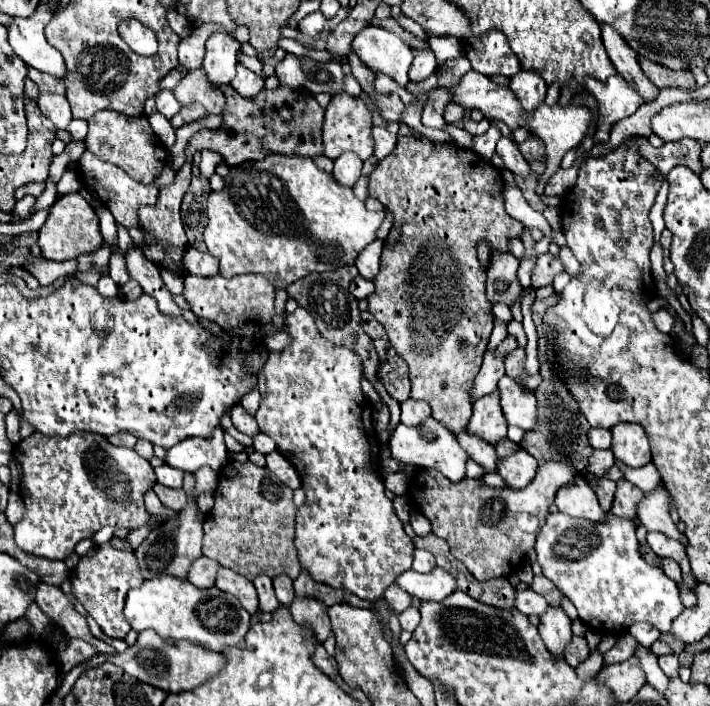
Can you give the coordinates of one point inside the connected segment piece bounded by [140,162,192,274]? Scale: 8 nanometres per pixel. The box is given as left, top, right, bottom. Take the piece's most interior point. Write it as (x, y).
(165, 240)

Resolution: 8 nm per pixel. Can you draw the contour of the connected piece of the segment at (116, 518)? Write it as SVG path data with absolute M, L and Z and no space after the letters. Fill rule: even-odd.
M34 432L16 444L14 458L22 468L20 496L26 504L26 514L14 532L16 544L28 554L64 560L80 540L92 538L102 526L136 530L152 522L144 506L144 494L156 484L150 462L130 448L112 446L100 434L74 432L68 438L48 438ZM110 462L116 466L98 474L98 464L102 468Z

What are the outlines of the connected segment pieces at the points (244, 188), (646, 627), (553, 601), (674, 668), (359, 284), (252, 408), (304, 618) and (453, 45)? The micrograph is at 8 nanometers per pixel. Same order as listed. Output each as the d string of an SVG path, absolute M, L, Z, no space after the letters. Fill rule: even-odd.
M270 154L264 156L264 160L258 162L244 162L238 166L230 166L230 172L224 176L224 188L220 192L212 192L208 196L208 226L204 230L204 242L208 252L220 260L220 274L224 278L232 278L236 274L248 274L248 272L256 272L266 276L276 288L288 288L292 282L304 278L310 272L328 272L346 264L354 264L356 256L370 244L376 240L376 230L384 220L384 212L368 212L362 200L356 200L352 188L344 188L342 184L338 184L328 172L316 168L316 164L312 162L312 158L300 158L300 156L284 156L284 154Z
M636 622L636 624L632 624L632 626L628 628L628 632L630 632L630 636L636 638L638 644L642 644L642 646L646 646L646 648L650 648L650 644L660 638L660 630L654 628L654 626L648 624L648 622Z
M534 576L534 582L530 584L530 588L534 592L540 592L548 600L550 606L560 606L562 604L562 598L564 598L562 592L546 576Z
M674 654L660 656L660 658L658 658L658 664L660 664L660 668L668 674L668 678L670 678L670 676L678 676L678 668L680 668L680 664L678 664L678 658L676 658Z
M360 274L350 282L350 292L360 300L360 298L368 298L370 294L372 294L372 288L374 288L374 284L370 282L370 280L366 280L366 278L362 278Z
M256 388L256 390L253 390L252 392L246 394L246 396L244 396L240 401L240 404L248 413L255 415L260 406L260 402L261 394L258 388Z
M294 600L290 604L290 614L298 624L314 630L314 636L320 644L330 638L332 630L330 630L328 610L318 600Z
M432 36L428 40L432 52L436 54L436 58L442 62L442 60L448 60L448 58L456 58L456 56L464 56L464 52L458 48L458 38L454 36Z

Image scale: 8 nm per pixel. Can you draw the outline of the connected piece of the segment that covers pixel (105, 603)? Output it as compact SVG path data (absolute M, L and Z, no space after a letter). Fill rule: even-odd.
M110 544L96 548L92 558L82 558L76 566L72 578L74 596L84 604L86 612L100 624L102 632L110 638L124 638L130 632L130 624L124 618L124 598L130 588L138 588L144 578L138 572L136 556L130 550L116 550Z

